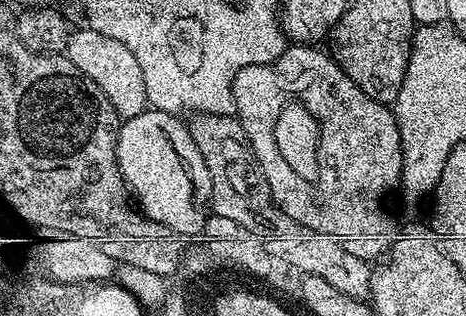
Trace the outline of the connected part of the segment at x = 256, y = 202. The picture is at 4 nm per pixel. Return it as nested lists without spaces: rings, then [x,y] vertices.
[[[203,112],[194,115],[187,127],[195,142],[195,150],[199,150],[199,154],[203,154],[203,162],[207,162],[207,174],[211,174],[209,198],[216,215],[231,218],[231,222],[239,222],[243,230],[251,230],[251,234],[263,242],[263,248],[269,248],[284,267],[286,264],[305,276],[323,278],[331,282],[335,290],[343,290],[343,294],[356,300],[365,300],[370,295],[371,268],[366,261],[343,250],[343,246],[330,236],[313,232],[295,222],[295,218],[288,216],[274,202],[267,178],[253,157],[253,147],[249,145],[247,134],[236,115],[220,116]]]

